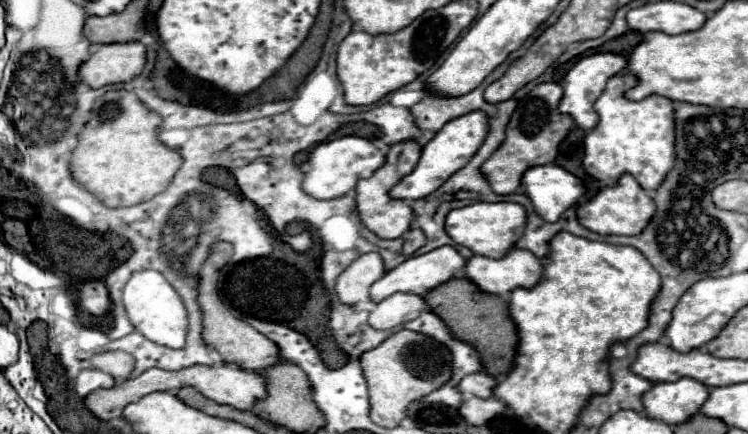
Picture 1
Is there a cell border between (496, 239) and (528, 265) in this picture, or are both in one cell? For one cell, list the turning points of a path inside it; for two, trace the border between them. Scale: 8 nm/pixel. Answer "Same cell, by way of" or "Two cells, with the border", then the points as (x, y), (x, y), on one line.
Two cells, with the border (475, 254), (484, 254), (487, 257), (498, 258), (499, 255), (503, 254), (503, 251), (509, 250), (517, 244)

